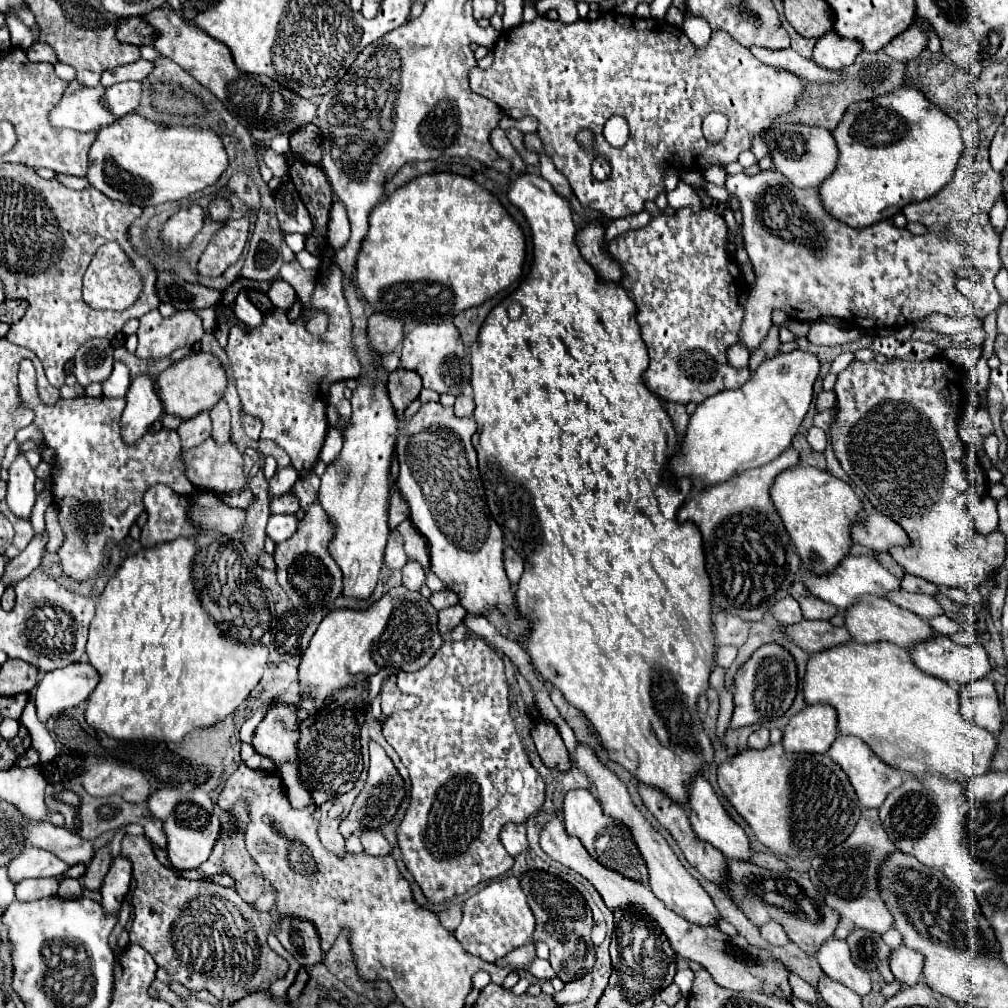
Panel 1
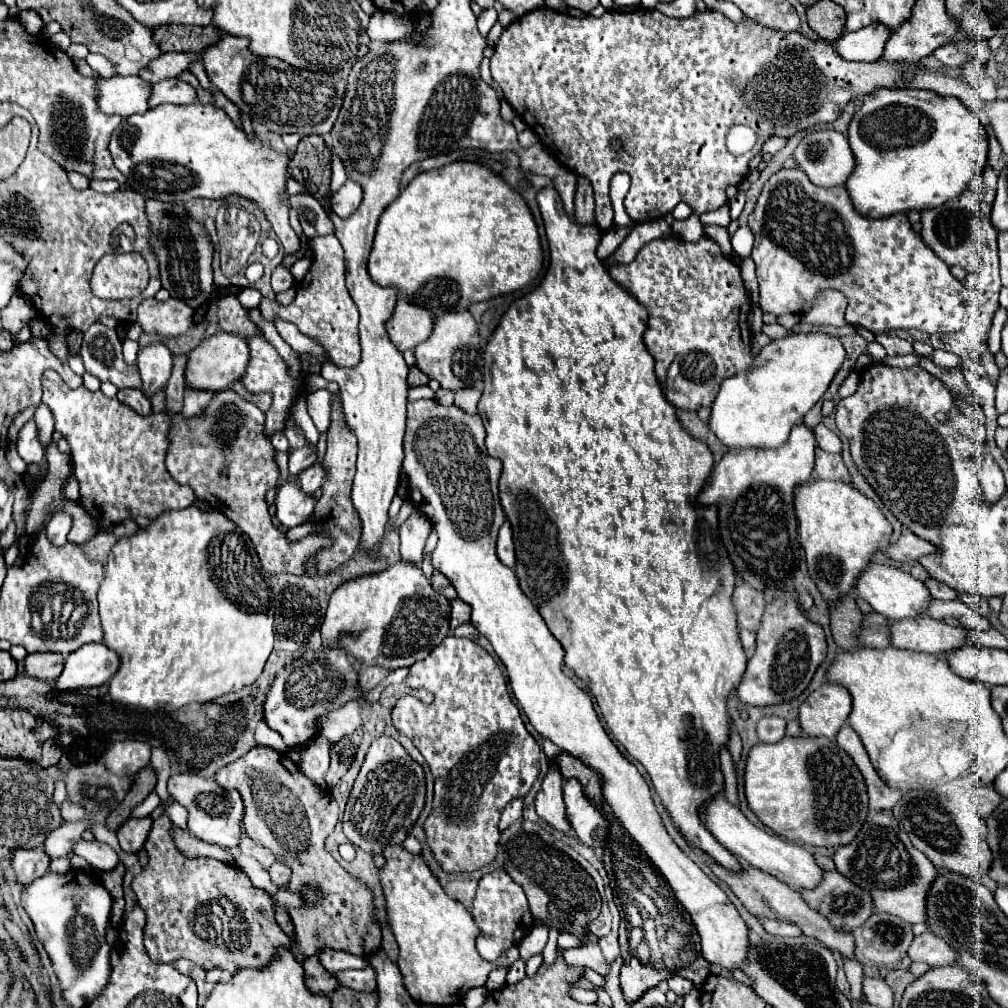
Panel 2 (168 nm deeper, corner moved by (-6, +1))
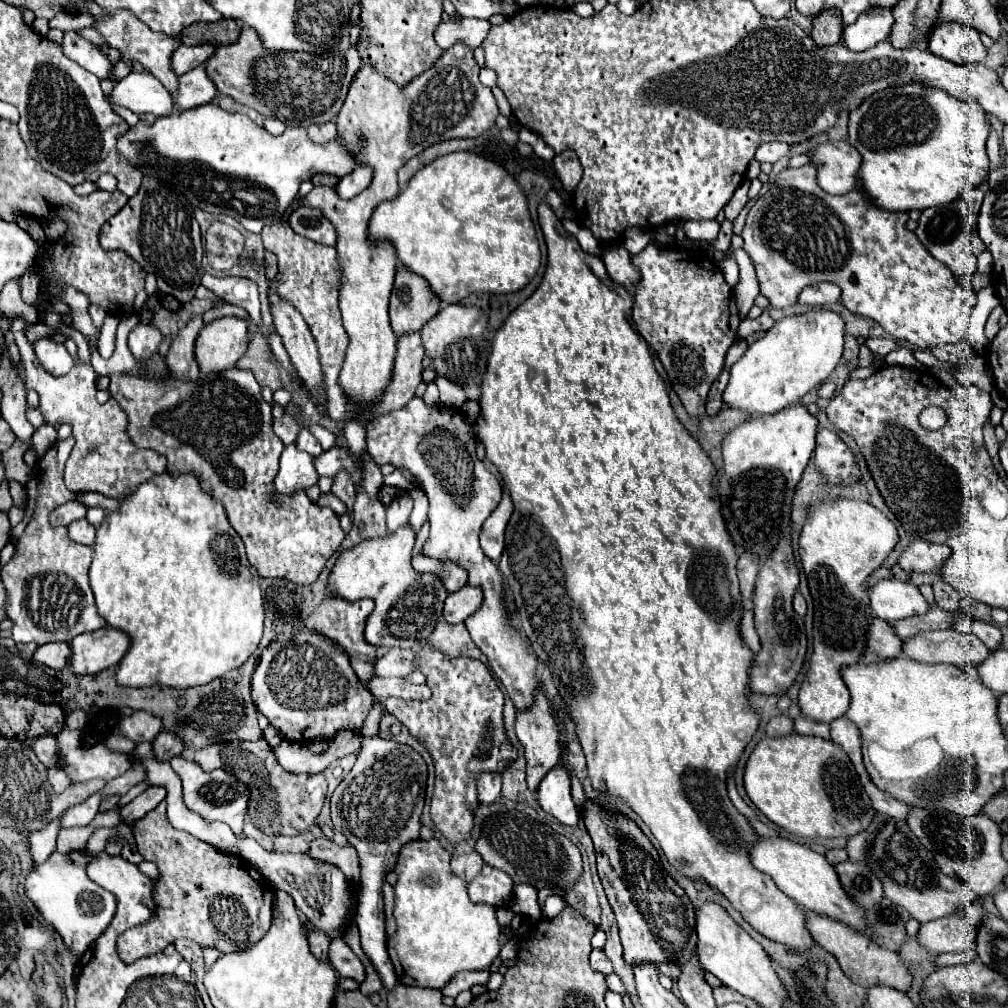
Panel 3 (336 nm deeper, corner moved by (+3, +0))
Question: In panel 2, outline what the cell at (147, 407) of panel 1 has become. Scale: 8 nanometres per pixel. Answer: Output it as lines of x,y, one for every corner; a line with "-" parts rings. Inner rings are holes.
153,342
139,350
137,366
141,372
143,388
149,394
155,394
157,390
161,390
167,384
167,380
171,376
171,364
173,364
171,352
161,342

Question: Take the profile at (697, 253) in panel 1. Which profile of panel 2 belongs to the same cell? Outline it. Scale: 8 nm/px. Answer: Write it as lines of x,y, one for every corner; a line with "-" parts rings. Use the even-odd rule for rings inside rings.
675,236
651,240
631,264
609,266
609,274
649,312
645,344
655,358
655,374
673,406
681,410
711,406
723,378
749,370
753,364
747,326
751,300
743,288
741,268
727,260
709,236
695,244

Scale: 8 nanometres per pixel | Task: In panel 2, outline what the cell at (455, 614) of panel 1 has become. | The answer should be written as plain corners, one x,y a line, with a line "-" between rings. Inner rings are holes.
455,598
451,602
451,628
457,628
465,622
469,622
471,618
471,606
467,602
463,602
461,598

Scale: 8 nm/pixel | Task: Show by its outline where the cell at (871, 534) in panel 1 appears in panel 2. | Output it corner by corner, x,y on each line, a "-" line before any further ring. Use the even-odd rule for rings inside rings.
907,528
903,530
901,538
897,540
897,544
891,544
889,548
883,550
889,558
899,560
899,562
911,562
911,560
919,560
921,556
927,554
935,554
937,546
933,546
927,540
921,540
919,536
915,536
913,532
909,532

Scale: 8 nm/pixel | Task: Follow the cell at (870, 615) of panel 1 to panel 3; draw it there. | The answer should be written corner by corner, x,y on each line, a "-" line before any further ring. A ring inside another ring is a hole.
954,629
924,631
908,637
902,645
902,655
920,663
948,663
958,667
978,667
990,651
972,633

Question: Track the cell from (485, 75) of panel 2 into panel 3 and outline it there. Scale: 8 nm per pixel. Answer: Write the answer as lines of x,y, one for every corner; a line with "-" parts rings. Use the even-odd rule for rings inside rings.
495,86
492,88
492,92
496,98
497,106
500,113
507,118
510,118
512,116
512,110
502,90
499,87

